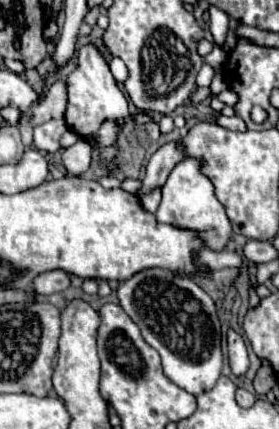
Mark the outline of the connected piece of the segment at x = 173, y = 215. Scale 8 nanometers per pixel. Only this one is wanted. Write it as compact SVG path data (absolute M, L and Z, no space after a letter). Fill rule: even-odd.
M186 157L172 169L172 173L168 175L168 181L162 187L162 203L156 211L156 219L160 223L170 223L182 229L194 229L202 235L202 239L210 249L222 251L230 241L232 225L228 221L224 205L214 195L212 181L200 171L202 165L204 165L202 159Z

